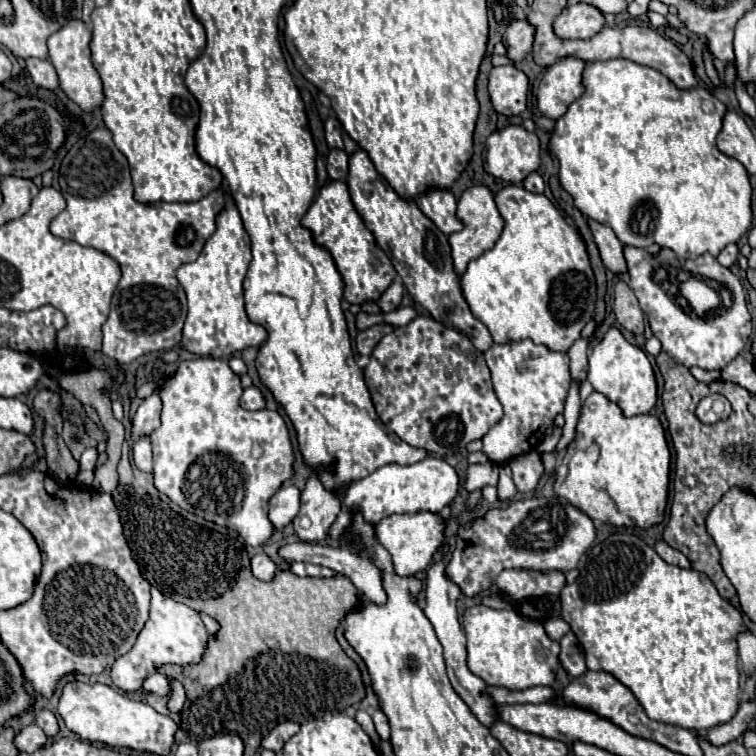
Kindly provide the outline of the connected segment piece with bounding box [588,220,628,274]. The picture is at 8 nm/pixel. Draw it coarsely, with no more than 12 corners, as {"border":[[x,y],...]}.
{"border":[[588,224],[604,266],[628,274],[624,244],[608,226]]}

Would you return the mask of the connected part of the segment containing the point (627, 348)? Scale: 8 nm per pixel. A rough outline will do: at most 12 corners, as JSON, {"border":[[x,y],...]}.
{"border":[[616,326],[592,346],[588,380],[626,416],[658,400],[646,352]]}

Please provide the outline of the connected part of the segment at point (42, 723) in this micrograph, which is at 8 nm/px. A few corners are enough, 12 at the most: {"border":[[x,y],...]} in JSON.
{"border":[[38,710],[36,722],[48,736],[56,736],[58,722],[50,710]]}

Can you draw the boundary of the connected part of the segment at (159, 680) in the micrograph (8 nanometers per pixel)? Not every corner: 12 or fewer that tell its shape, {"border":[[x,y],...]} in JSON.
{"border":[[150,674],[144,678],[144,690],[166,696],[166,676]]}

